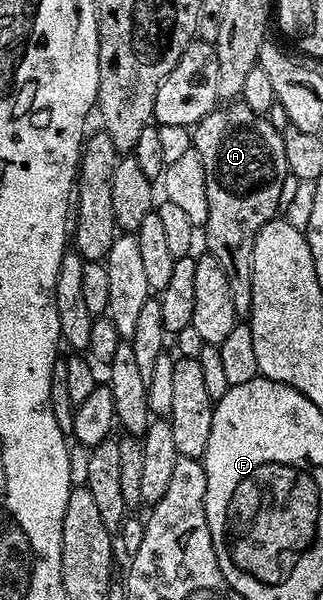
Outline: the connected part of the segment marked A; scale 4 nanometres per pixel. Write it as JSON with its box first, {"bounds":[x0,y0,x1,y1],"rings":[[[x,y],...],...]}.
{"bounds":[191,100,290,316],"rings":[[[233,100],[218,105],[191,130],[191,149],[199,152],[203,176],[207,180],[204,249],[223,264],[227,284],[231,284],[231,301],[241,316],[253,309],[255,236],[259,236],[263,224],[278,217],[287,190],[285,178],[290,177],[287,152],[283,152],[283,133],[269,120],[266,115],[254,112],[246,102]]]}

